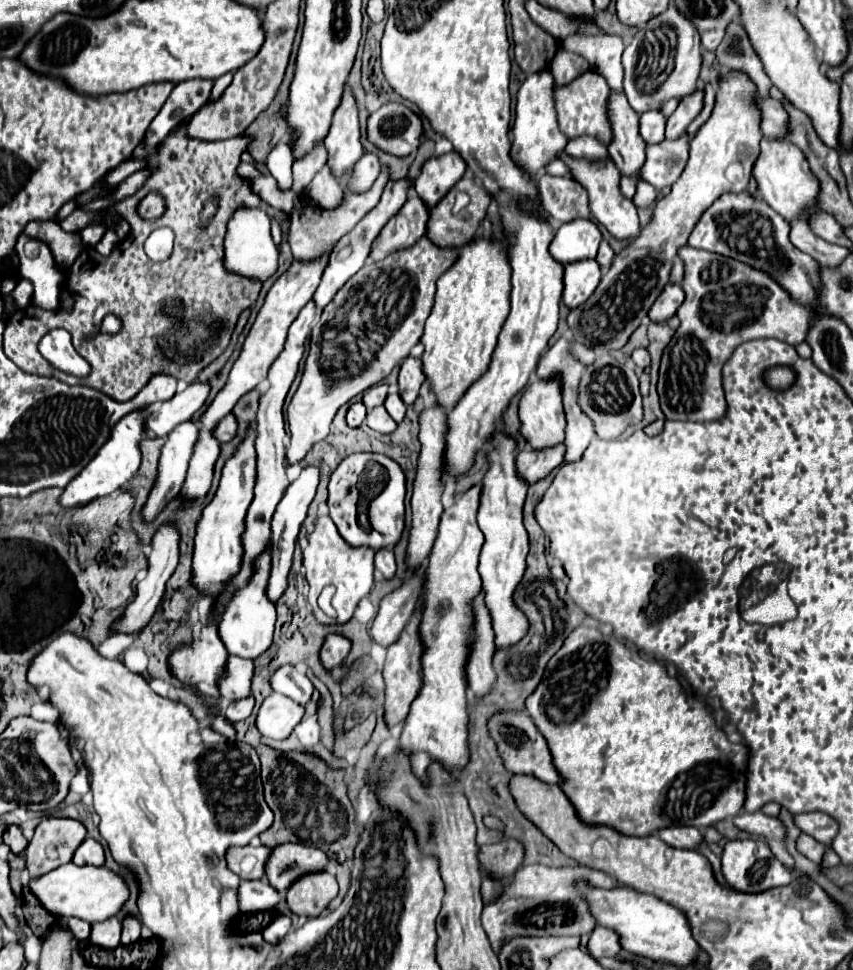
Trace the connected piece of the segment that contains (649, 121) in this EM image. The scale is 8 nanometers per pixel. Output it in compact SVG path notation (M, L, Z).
M649 110L641 114L639 120L639 134L645 140L645 144L655 144L663 140L665 132L665 118L659 110Z

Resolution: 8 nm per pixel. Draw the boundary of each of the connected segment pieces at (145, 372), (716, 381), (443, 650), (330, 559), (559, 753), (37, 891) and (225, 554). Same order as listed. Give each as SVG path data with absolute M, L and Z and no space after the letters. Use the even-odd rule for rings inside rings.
M181 122L177 124L165 140L159 144L147 146L139 144L131 158L133 160L145 160L145 168L151 172L151 176L145 180L143 188L137 190L133 196L115 202L113 208L127 216L131 224L131 232L125 240L121 240L113 252L105 258L101 256L95 248L85 248L81 256L75 260L73 268L65 272L65 290L73 296L75 304L73 308L67 310L57 310L57 312L43 312L43 310L17 310L5 328L5 338L3 338L3 350L5 354L23 370L29 374L39 374L39 376L55 376L67 384L81 384L95 388L119 402L125 402L133 398L143 384L153 374L167 372L173 374L175 378L181 378L185 382L193 382L197 374L207 368L229 344L229 338L233 334L233 328L237 324L239 314L245 308L251 308L259 296L261 284L259 280L241 276L241 274L231 274L225 268L225 234L227 234L227 222L239 208L257 208L261 204L261 198L253 192L249 180L239 176L237 168L241 164L241 154L249 150L249 144L253 142L253 136L235 136L227 140L215 140L215 142L205 142L205 140L195 140L187 134L187 124ZM149 192L161 192L167 200L167 212L159 220L141 220L137 216L137 204L139 200L149 194ZM205 202L217 202L217 212L209 218L207 224L201 220L201 212L205 208ZM161 226L169 226L175 232L175 250L165 262L151 262L147 260L147 254L143 252L143 242L147 236ZM107 314L117 316L123 322L121 332L117 334L103 334L101 332L101 322ZM51 328L65 328L73 336L73 346L75 350L91 364L91 374L87 378L77 378L71 374L65 374L57 368L53 368L37 350L39 340L51 330Z
M681 246L679 258L685 264L685 302L677 312L681 326L663 352L657 392L667 420L711 422L727 412L721 370L733 350L755 338L777 338L797 346L805 340L809 312L791 302L767 274L739 260L691 246Z
M475 484L469 488L465 494L461 494L453 506L445 508L439 524L439 534L437 542L433 546L433 552L429 556L429 566L427 566L427 576L425 576L425 616L421 622L421 638L425 644L425 654L423 654L423 688L417 696L417 700L411 704L411 712L407 716L405 730L401 734L401 748L411 752L411 764L413 772L425 780L427 766L433 760L439 760L441 764L447 766L447 770L455 772L461 770L467 764L467 690L465 690L465 660L469 656L469 630L473 624L473 610L471 610L471 600L477 596L481 588L481 578L477 572L477 560L479 560L479 550L483 544L483 532L477 526L477 508L479 508L479 494L481 494L481 484Z
M321 516L317 520L315 530L309 536L309 544L303 550L303 566L305 566L305 578L309 584L309 604L311 604L313 614L319 624L331 624L329 616L325 616L317 606L317 598L319 598L321 590L331 584L337 588L335 598L333 598L333 608L337 612L335 622L345 624L353 618L353 612L355 612L359 600L369 596L369 592L373 588L373 556L375 556L375 552L371 552L371 548L351 548L339 536L339 532L337 532L335 524L329 520L329 516Z
M575 628L567 638L565 644L561 646L561 650L557 650L557 654L549 660L543 680L539 682L539 686L535 688L535 692L527 698L525 708L531 716L531 720L535 722L535 726L539 728L539 732L543 734L543 738L547 740L549 752L553 756L553 764L555 770L561 776L559 788L567 794L567 798L571 800L577 816L581 822L589 824L589 826L609 826L625 836L651 836L657 830L669 828L669 826L695 826L699 830L713 826L715 822L721 822L725 818L735 818L739 814L739 810L743 808L743 796L745 796L745 766L747 766L747 748L743 744L733 744L733 756L731 756L731 742L727 740L725 732L721 728L717 728L711 712L707 710L707 704L697 700L697 698L687 698L685 692L681 690L681 684L675 678L667 676L665 666L661 666L659 662L653 660L643 660L637 652L629 652L619 640L615 640L613 636L605 636L601 634L597 628Z
M69 862L37 880L29 880L29 888L49 912L59 914L65 920L69 916L77 916L89 924L113 918L129 900L125 878L107 866L77 866Z
M255 424L247 426L243 442L237 446L233 456L225 462L221 472L219 488L213 500L205 506L201 520L197 522L195 536L195 556L193 556L193 584L197 590L205 592L209 598L215 598L225 590L225 584L235 572L239 572L243 548L241 532L247 508L253 500L253 488L257 480L257 452L255 452Z

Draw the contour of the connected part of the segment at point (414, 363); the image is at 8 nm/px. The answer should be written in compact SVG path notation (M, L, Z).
M409 356L399 372L399 394L403 398L405 404L413 404L421 384L425 382L425 374L423 374L423 362L419 358Z

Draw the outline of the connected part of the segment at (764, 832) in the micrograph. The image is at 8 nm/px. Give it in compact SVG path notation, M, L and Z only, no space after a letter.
M753 812L753 814L737 816L733 822L737 828L741 828L745 832L765 836L767 844L773 848L775 856L779 856L779 860L783 860L783 864L787 864L787 868L793 868L793 856L787 852L787 846L785 846L787 830L779 816L767 816L763 812Z

